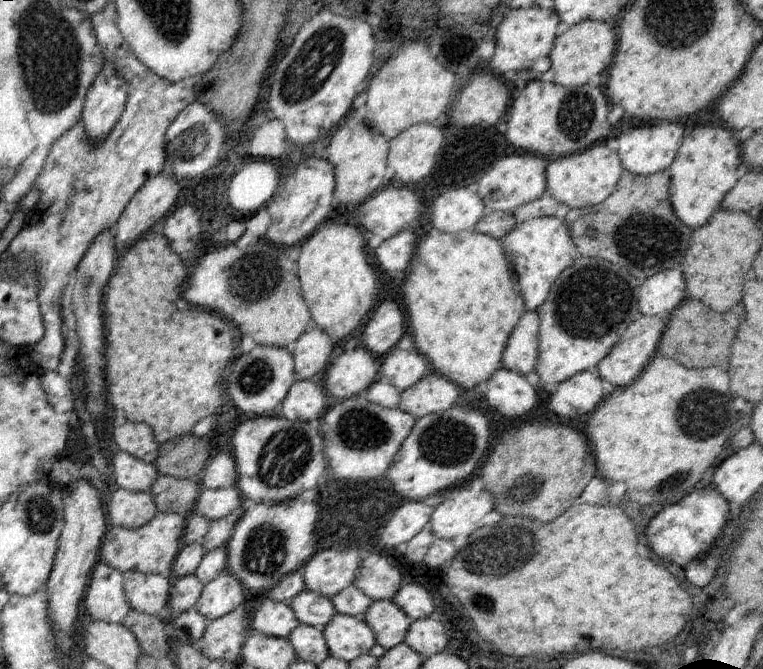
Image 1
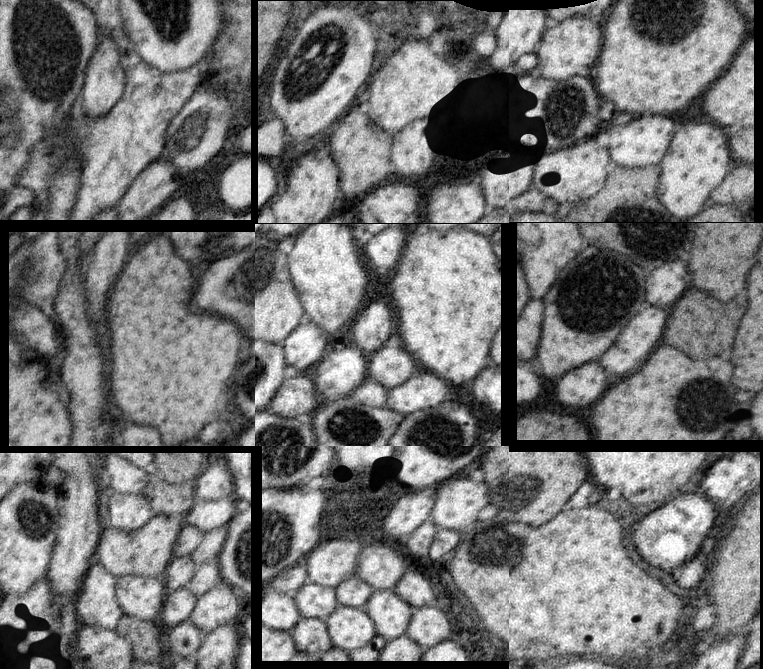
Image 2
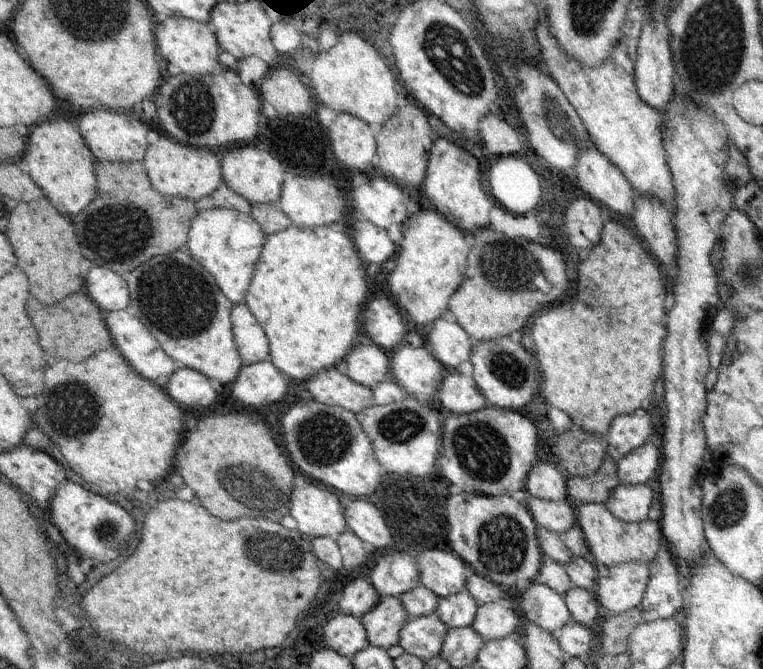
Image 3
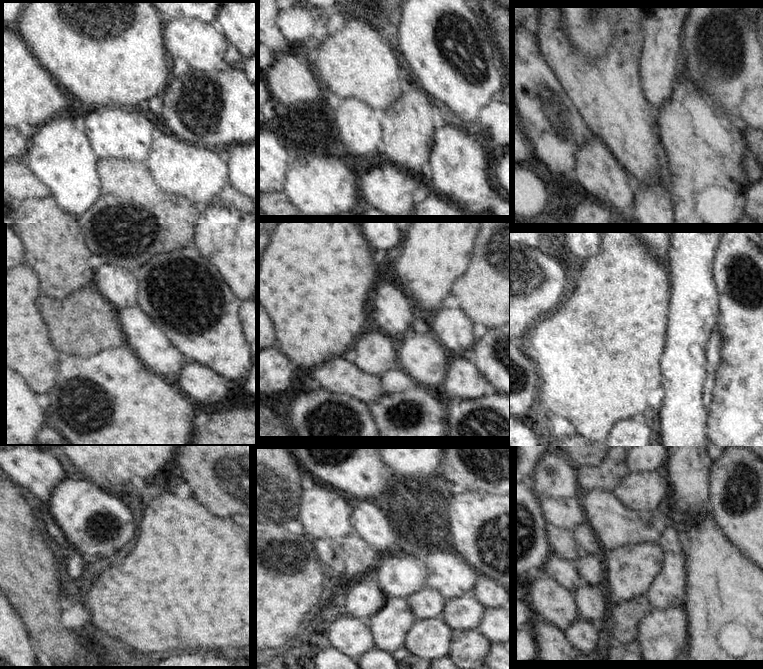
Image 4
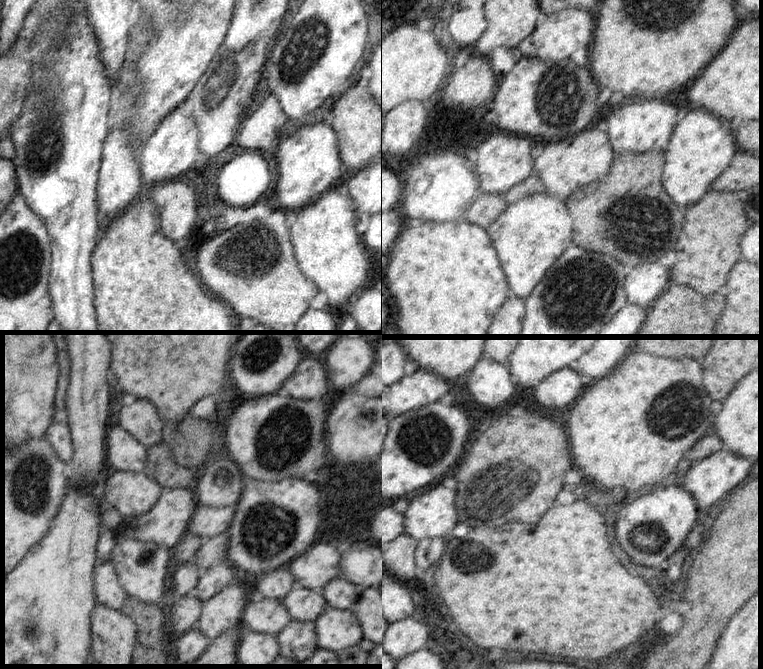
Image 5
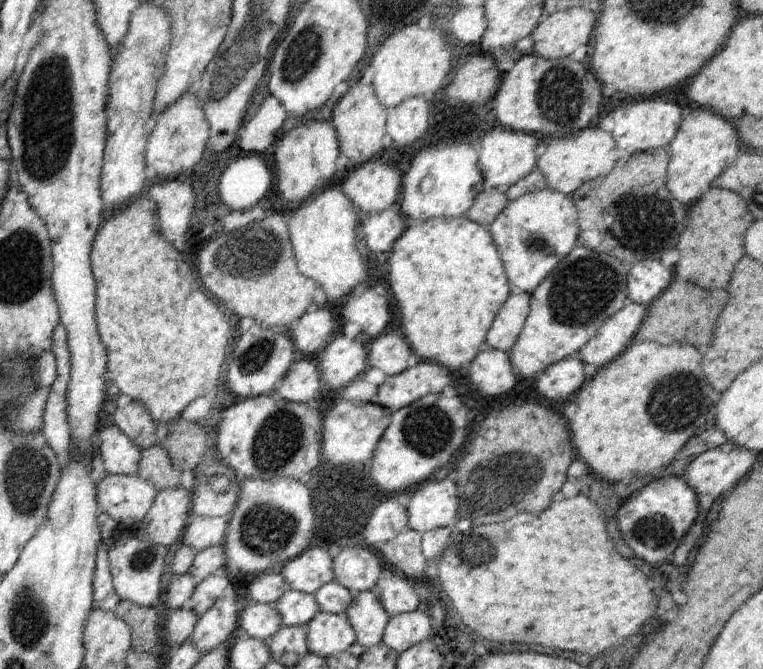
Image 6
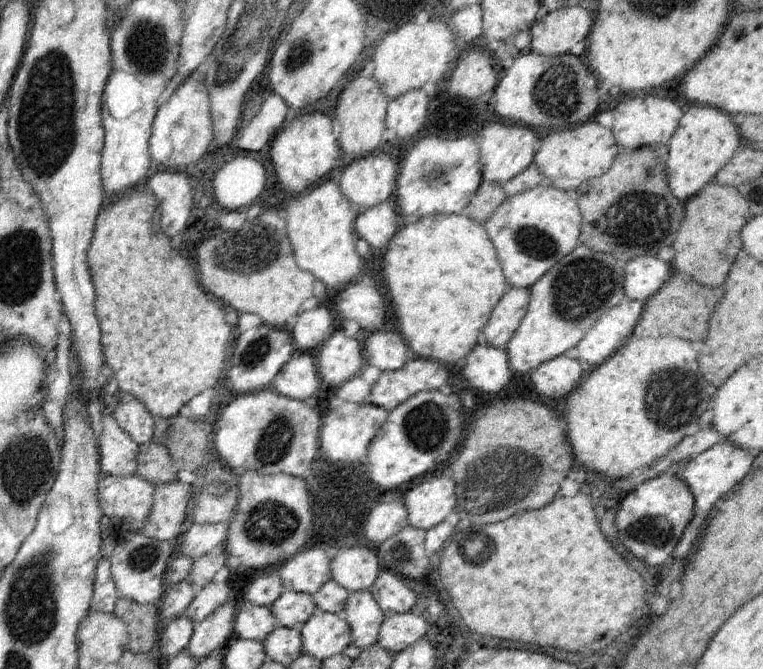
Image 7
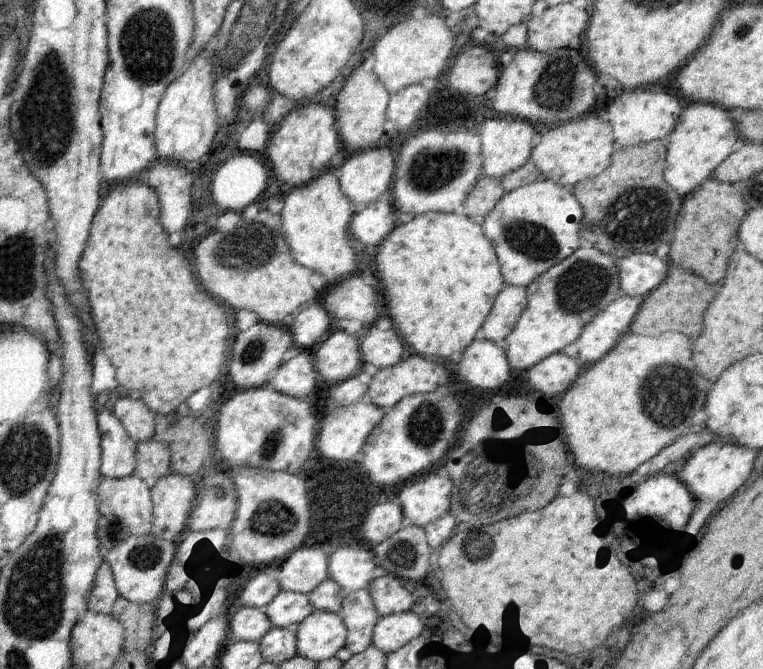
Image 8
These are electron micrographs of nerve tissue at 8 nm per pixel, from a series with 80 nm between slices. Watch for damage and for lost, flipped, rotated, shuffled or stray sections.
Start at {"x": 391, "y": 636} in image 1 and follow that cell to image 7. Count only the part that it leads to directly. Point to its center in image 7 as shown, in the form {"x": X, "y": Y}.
{"x": 364, "y": 616}

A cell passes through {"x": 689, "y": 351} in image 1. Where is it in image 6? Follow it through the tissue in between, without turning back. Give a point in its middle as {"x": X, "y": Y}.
{"x": 685, "y": 314}

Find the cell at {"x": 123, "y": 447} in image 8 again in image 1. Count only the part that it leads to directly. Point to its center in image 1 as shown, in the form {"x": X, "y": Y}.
{"x": 132, "y": 474}

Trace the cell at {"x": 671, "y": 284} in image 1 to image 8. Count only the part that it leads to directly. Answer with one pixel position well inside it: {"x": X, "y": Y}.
{"x": 638, "y": 273}

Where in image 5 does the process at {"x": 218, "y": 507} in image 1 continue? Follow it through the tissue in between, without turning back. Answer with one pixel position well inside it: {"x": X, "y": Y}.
{"x": 208, "y": 523}

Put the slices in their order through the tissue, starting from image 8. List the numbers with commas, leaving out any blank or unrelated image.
8, 7, 6, 5, 4, 3, 2, 1

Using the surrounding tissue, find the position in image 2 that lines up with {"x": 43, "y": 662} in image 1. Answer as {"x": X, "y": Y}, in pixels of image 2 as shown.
{"x": 39, "y": 668}

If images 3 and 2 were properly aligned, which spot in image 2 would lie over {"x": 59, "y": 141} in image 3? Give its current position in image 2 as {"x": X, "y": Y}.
{"x": 694, "y": 139}

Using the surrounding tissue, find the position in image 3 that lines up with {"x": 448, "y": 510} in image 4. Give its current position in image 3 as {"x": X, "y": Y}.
{"x": 446, "y": 507}

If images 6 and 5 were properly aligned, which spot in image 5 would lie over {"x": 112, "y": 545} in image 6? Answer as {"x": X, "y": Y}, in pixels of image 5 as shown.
{"x": 117, "y": 540}

